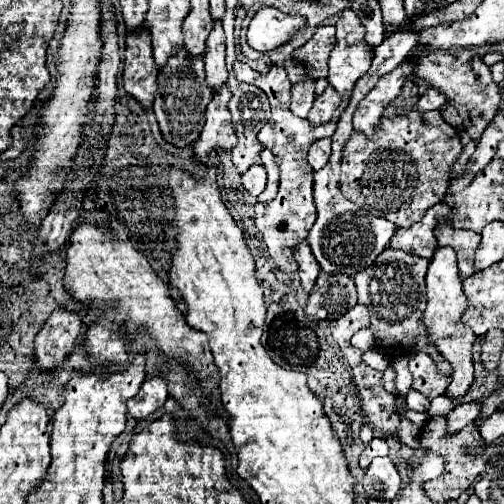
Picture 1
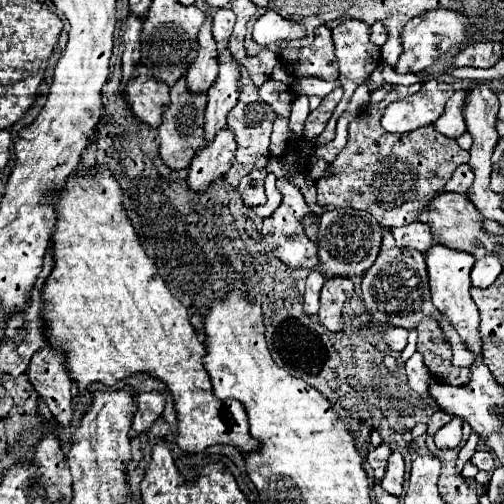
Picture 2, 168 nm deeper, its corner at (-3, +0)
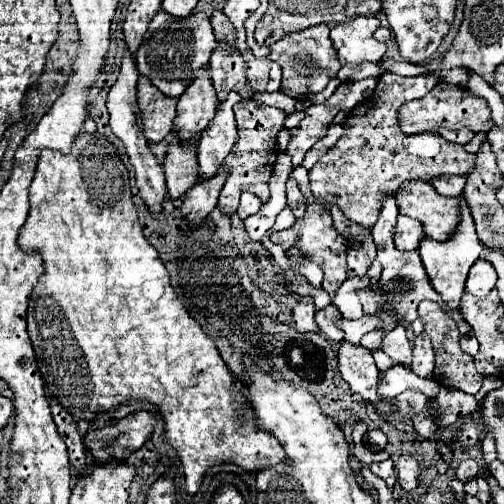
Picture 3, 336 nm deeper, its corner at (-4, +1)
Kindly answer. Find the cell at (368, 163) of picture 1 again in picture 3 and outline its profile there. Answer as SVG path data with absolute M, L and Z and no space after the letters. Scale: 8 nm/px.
M391 72L383 74L375 92L347 114L343 136L309 170L313 196L339 206L349 220L373 228L381 208L381 192L393 192L401 180L431 180L439 174L471 174L475 168L475 154L469 154L463 146L449 144L435 132L409 136L399 128L399 108L425 96L437 82L439 78L433 74L413 78Z

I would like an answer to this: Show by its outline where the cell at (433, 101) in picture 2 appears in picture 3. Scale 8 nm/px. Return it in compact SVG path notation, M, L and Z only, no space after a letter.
M439 82L437 88L433 88L433 92L429 92L421 100L411 100L409 104L403 104L399 124L405 134L421 134L437 128L447 128L447 130L469 128L473 132L487 132L491 126L495 126L491 118L491 108L485 98L471 94L467 88L453 86L447 82Z

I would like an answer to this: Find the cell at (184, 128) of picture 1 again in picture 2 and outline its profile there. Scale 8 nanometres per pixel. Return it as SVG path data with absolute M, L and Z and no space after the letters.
M180 77L174 87L170 89L170 105L164 109L162 123L158 127L160 137L160 157L172 169L184 169L190 165L190 159L196 155L198 149L206 145L204 139L204 109L206 109L206 95L192 93L186 85L186 77Z

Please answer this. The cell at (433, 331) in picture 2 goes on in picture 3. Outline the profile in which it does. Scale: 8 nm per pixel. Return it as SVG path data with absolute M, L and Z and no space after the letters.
M425 300L419 304L419 318L425 322L425 332L429 334L433 348L435 348L435 370L433 370L433 378L441 384L441 386L451 386L451 388L459 388L467 394L477 394L483 382L483 376L475 370L473 364L473 356L463 354L463 350L459 348L459 330L455 320L437 304L431 300Z

